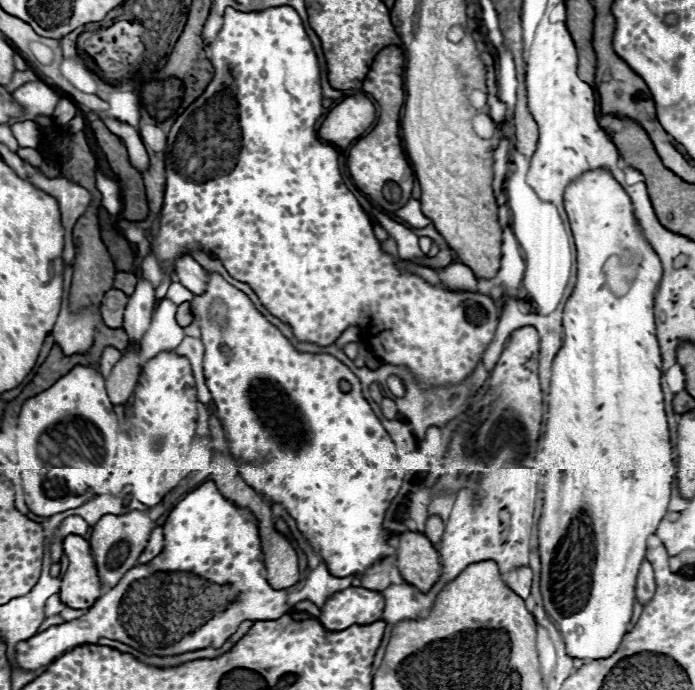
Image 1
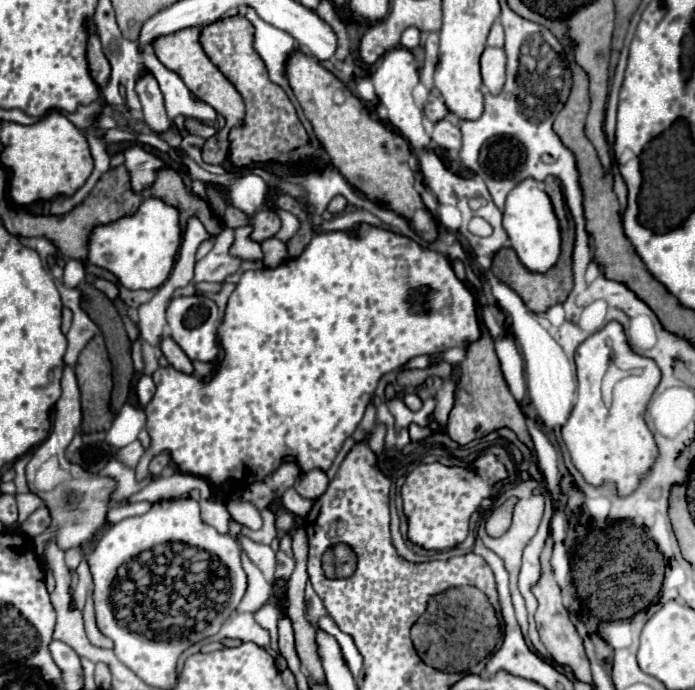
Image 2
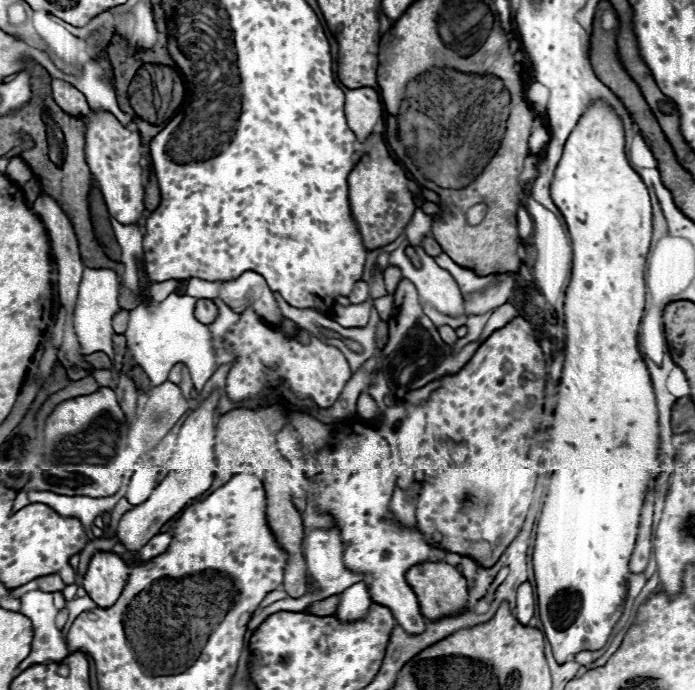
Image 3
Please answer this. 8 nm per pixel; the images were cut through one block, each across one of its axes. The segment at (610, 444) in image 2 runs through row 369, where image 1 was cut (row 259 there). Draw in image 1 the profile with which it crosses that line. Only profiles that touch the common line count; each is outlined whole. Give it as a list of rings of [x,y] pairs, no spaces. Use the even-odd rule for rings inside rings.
[[[592,170],[582,174],[576,182],[572,182],[564,192],[564,208],[570,220],[570,228],[576,240],[578,250],[578,280],[572,296],[568,298],[564,306],[564,344],[558,350],[554,364],[552,364],[552,382],[550,382],[550,394],[548,394],[548,420],[546,420],[546,434],[544,434],[544,452],[548,454],[548,460],[554,462],[554,468],[548,470],[548,478],[544,482],[544,510],[538,524],[538,540],[540,540],[540,560],[542,560],[542,576],[540,576],[540,588],[544,598],[544,610],[548,616],[558,624],[558,630],[564,636],[566,652],[572,658],[584,658],[584,660],[598,660],[606,658],[616,652],[620,646],[624,632],[628,632],[628,622],[632,618],[632,608],[636,602],[636,576],[646,556],[646,540],[650,534],[656,532],[656,526],[666,514],[672,480],[676,476],[676,466],[672,458],[672,446],[670,446],[670,434],[668,434],[668,422],[664,414],[664,400],[660,390],[660,376],[662,376],[662,358],[654,334],[654,294],[658,288],[658,282],[662,278],[662,266],[656,256],[656,252],[646,242],[642,228],[638,226],[634,218],[634,208],[630,202],[630,196],[624,192],[624,188],[612,178],[606,170]],[[612,256],[618,256],[618,260],[632,270],[632,286],[624,294],[614,294],[606,284],[606,274],[602,270],[604,262]]]

